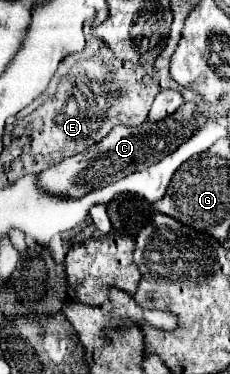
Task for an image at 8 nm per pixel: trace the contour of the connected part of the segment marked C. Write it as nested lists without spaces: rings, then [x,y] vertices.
[[[184,103],[174,115],[170,115],[164,121],[158,123],[144,123],[140,127],[122,127],[116,125],[102,141],[92,145],[90,149],[72,155],[64,159],[62,163],[48,167],[38,173],[38,185],[50,193],[50,195],[62,195],[66,199],[76,199],[82,197],[94,189],[100,189],[104,185],[110,185],[122,177],[126,177],[132,171],[140,171],[152,165],[152,161],[160,161],[162,157],[170,155],[178,145],[190,139],[192,131],[196,129],[196,119],[194,119],[196,105],[194,103]]]

